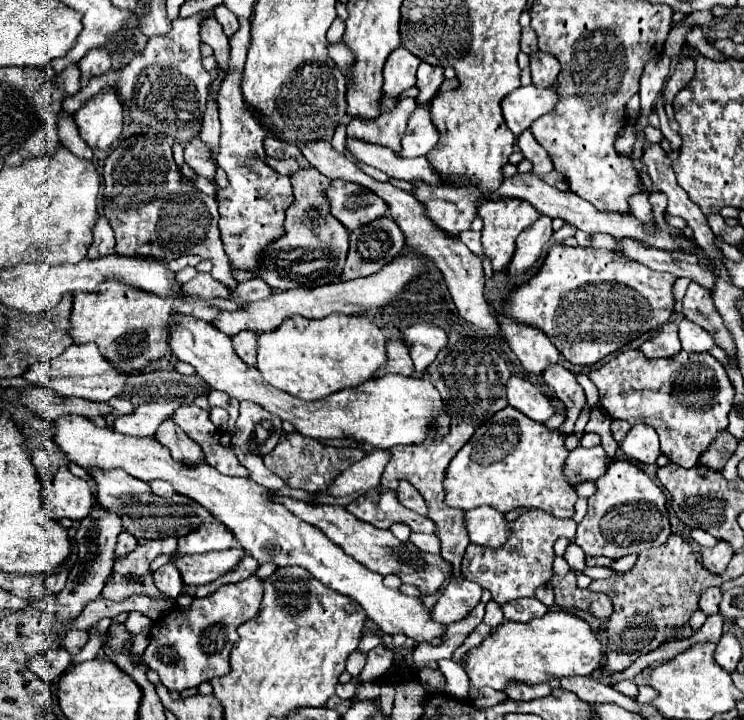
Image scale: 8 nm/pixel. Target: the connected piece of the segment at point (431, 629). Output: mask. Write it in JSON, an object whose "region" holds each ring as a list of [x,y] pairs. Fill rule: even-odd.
{"region":[[[62,416],[54,424],[54,436],[62,452],[66,452],[68,458],[84,470],[94,466],[124,468],[130,476],[144,482],[170,482],[176,494],[188,496],[196,504],[204,506],[216,520],[220,520],[236,536],[240,546],[258,562],[272,562],[276,566],[296,564],[306,568],[324,586],[356,600],[384,634],[404,634],[416,642],[428,644],[432,644],[434,638],[444,638],[446,626],[432,620],[432,612],[424,608],[422,598],[406,596],[400,590],[386,588],[380,574],[368,572],[368,568],[356,564],[356,560],[352,560],[342,548],[336,548],[336,544],[332,544],[318,528],[304,524],[304,520],[292,516],[292,512],[288,512],[282,504],[274,502],[268,488],[256,484],[254,480],[224,476],[208,464],[180,464],[170,456],[168,448],[158,444],[154,438],[134,438],[108,428],[98,428],[84,416]]]}

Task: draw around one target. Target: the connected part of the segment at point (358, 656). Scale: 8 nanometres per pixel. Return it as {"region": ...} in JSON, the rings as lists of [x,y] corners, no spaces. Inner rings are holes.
{"region":[[[354,650],[352,656],[346,660],[346,670],[350,672],[350,676],[356,678],[356,676],[362,672],[364,664],[366,664],[366,654],[360,652],[360,650]]]}

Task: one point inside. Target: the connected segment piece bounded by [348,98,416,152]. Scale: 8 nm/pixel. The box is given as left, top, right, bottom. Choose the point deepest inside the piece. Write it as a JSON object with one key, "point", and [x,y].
{"point":[388,131]}

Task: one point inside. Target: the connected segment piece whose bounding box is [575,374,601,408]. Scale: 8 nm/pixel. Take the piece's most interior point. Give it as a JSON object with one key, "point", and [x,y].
{"point":[591,392]}

